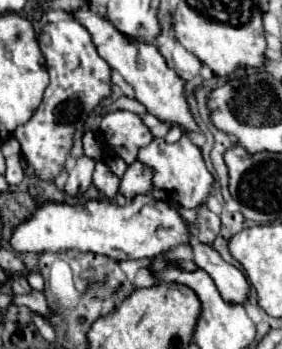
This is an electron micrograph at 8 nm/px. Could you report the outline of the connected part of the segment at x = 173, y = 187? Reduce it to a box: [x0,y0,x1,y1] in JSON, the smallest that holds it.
[137,135,213,209]

